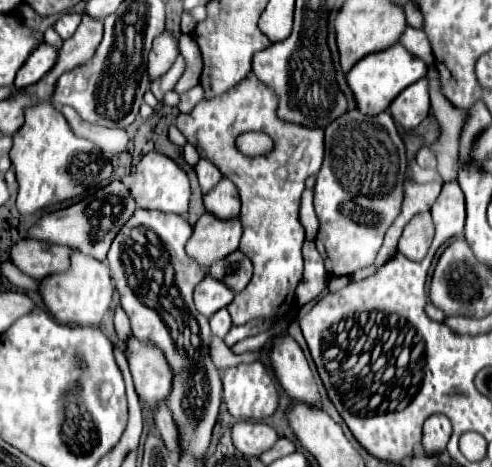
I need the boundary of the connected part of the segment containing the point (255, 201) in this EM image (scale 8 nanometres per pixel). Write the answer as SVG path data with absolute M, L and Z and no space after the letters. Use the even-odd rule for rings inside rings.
M249 73L241 83L225 91L221 97L203 99L197 103L189 113L177 115L177 129L185 135L185 139L199 151L201 157L215 163L215 167L223 173L223 177L231 179L237 189L243 203L241 213L241 225L243 235L239 243L239 251L245 253L253 263L253 277L249 285L235 295L233 303L227 305L227 311L233 319L233 325L243 325L257 317L269 317L269 315L283 315L289 311L289 305L295 297L295 287L299 285L299 279L303 275L303 257L301 257L301 245L305 239L305 229L299 221L299 199L305 189L305 179L309 175L315 175L323 163L323 129L321 127L305 127L297 123L287 123L277 117L277 93L261 83L253 73ZM245 131L263 131L273 137L275 149L269 155L263 157L245 157L235 147L235 137Z

